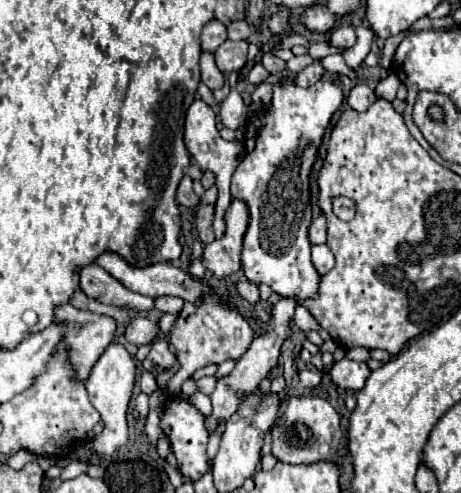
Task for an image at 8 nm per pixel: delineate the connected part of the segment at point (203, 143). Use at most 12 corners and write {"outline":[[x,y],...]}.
{"outline":[[195,100],[185,116],[185,148],[217,176],[215,238],[225,232],[231,176],[243,142],[223,140],[217,114]]}

